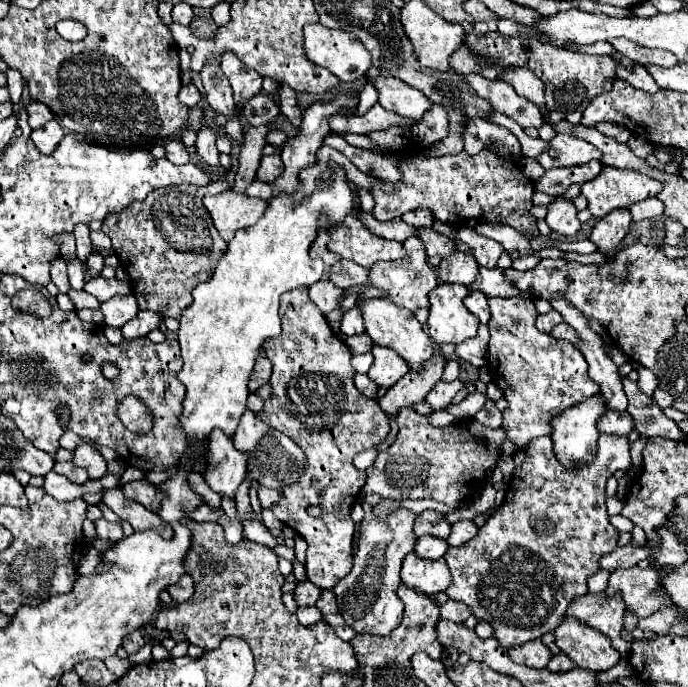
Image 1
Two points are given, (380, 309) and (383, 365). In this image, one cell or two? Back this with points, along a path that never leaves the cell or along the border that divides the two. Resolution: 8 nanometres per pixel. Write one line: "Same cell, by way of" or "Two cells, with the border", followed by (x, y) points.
Two cells, with the border (373, 345), (394, 350), (394, 352), (398, 354), (399, 357), (403, 358), (403, 361), (406, 361), (409, 371)

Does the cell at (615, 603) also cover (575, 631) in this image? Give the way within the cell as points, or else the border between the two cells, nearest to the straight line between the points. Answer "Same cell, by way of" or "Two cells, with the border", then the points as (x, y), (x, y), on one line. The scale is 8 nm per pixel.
Two cells, with the border (566, 615), (604, 634), (611, 642)

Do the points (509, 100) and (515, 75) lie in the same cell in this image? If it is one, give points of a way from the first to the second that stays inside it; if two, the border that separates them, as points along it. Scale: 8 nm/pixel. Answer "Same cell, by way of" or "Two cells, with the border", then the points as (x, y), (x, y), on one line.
Two cells, with the border (497, 79), (511, 84), (520, 96), (538, 106), (542, 111), (542, 118), (545, 123)

